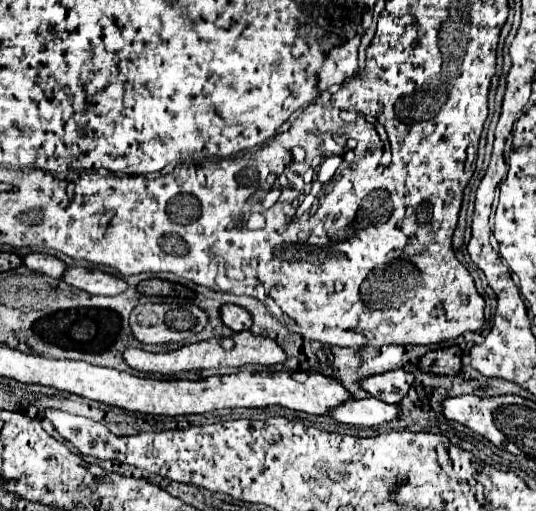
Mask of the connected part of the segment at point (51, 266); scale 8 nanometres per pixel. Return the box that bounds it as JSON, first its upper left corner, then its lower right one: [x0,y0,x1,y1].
[23,252,67,278]

